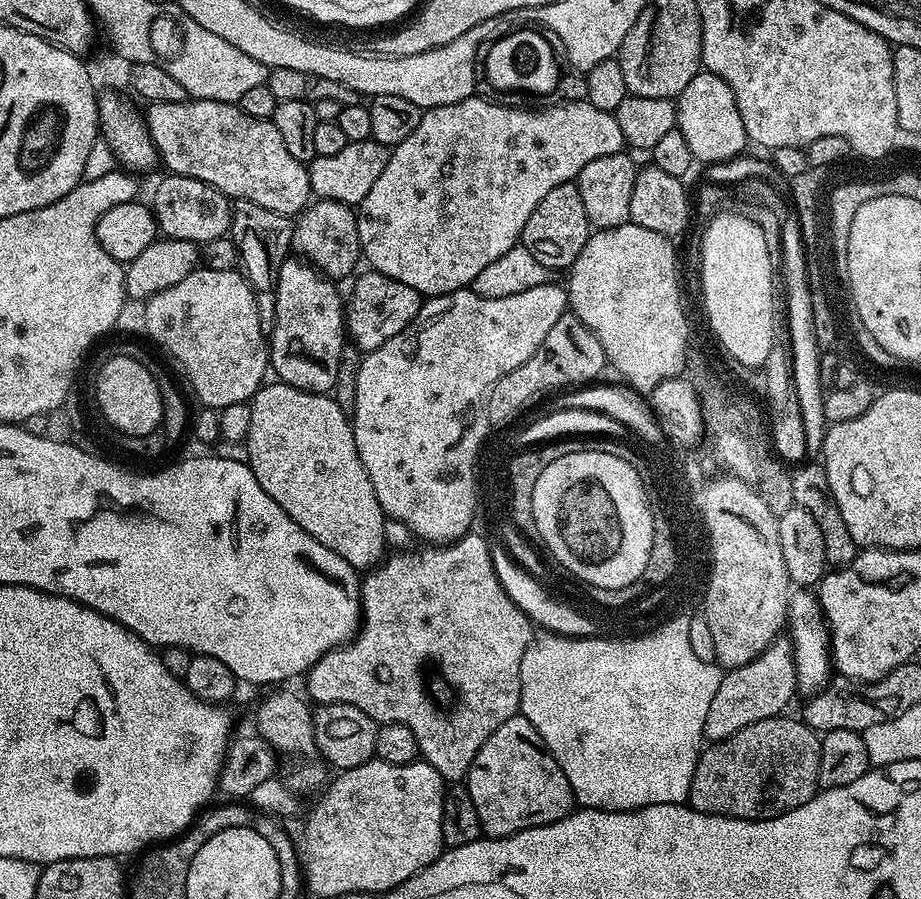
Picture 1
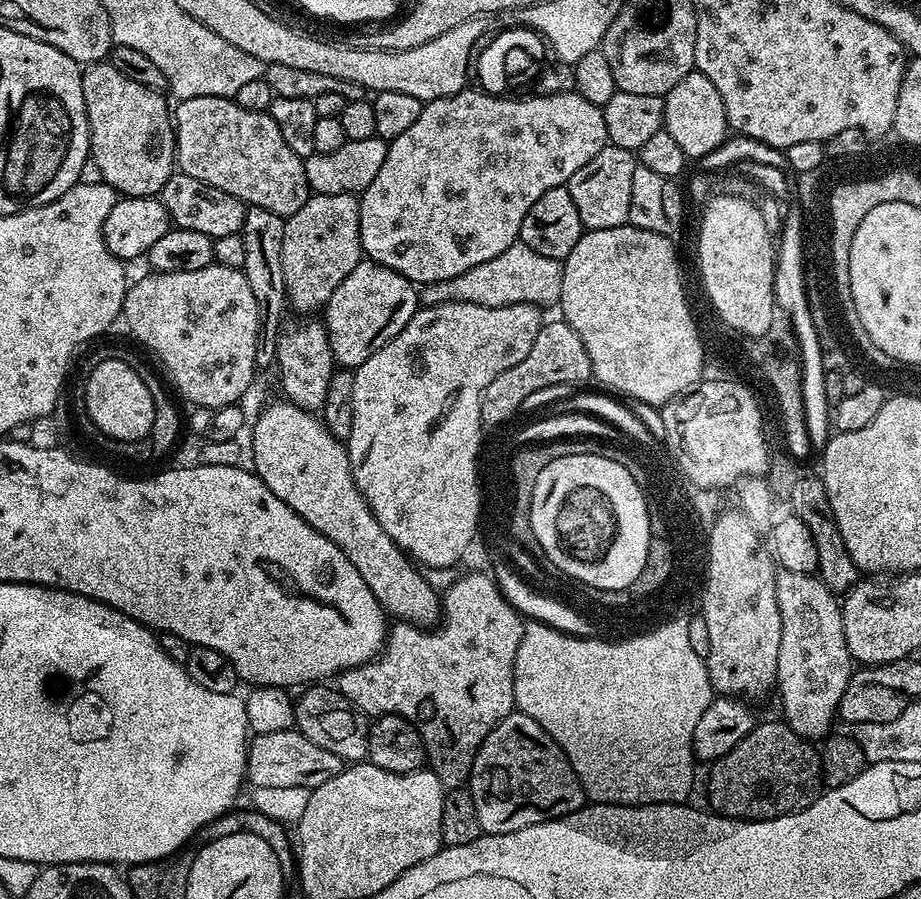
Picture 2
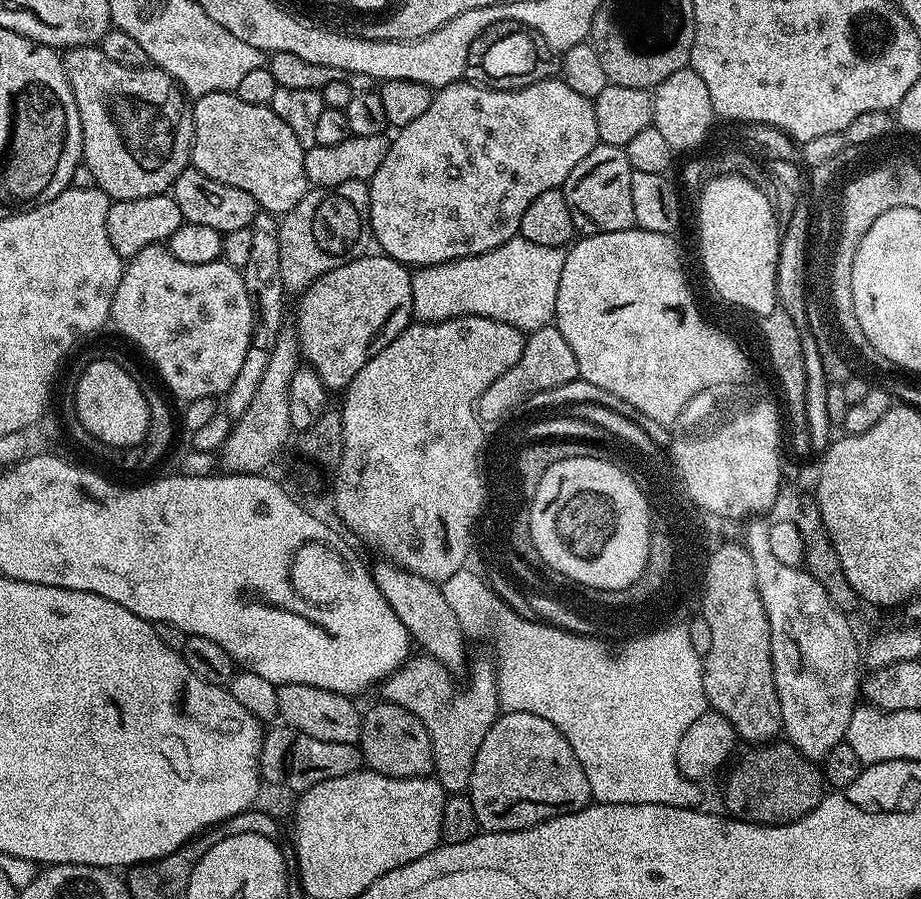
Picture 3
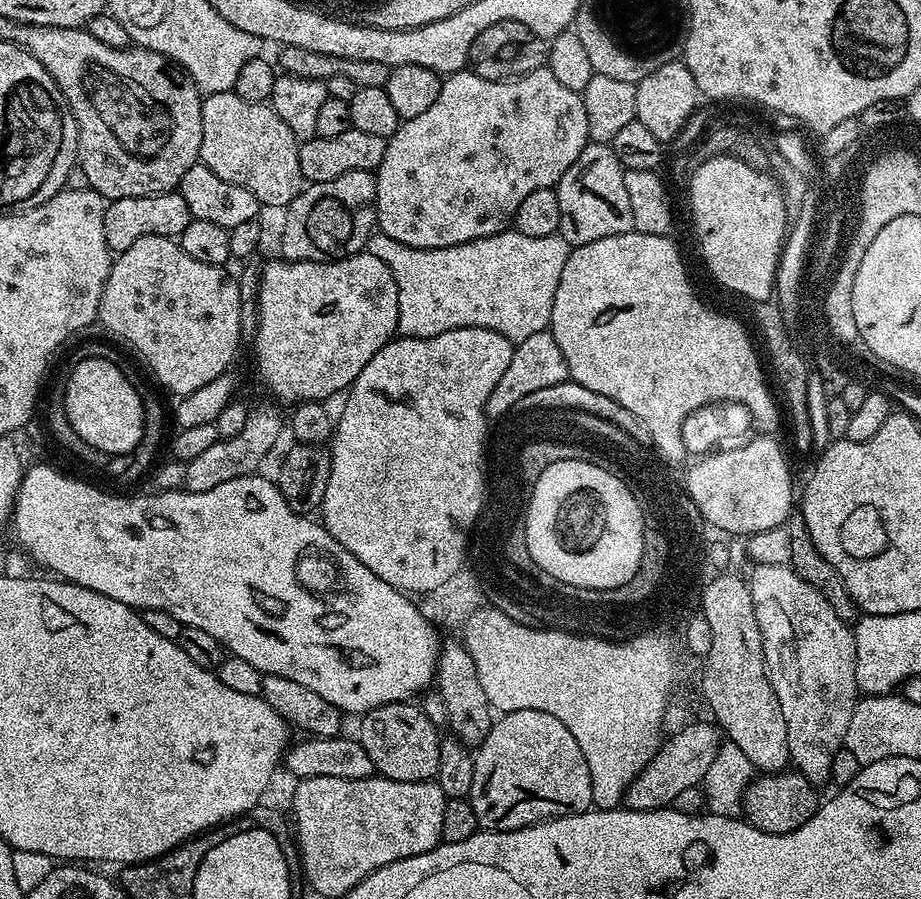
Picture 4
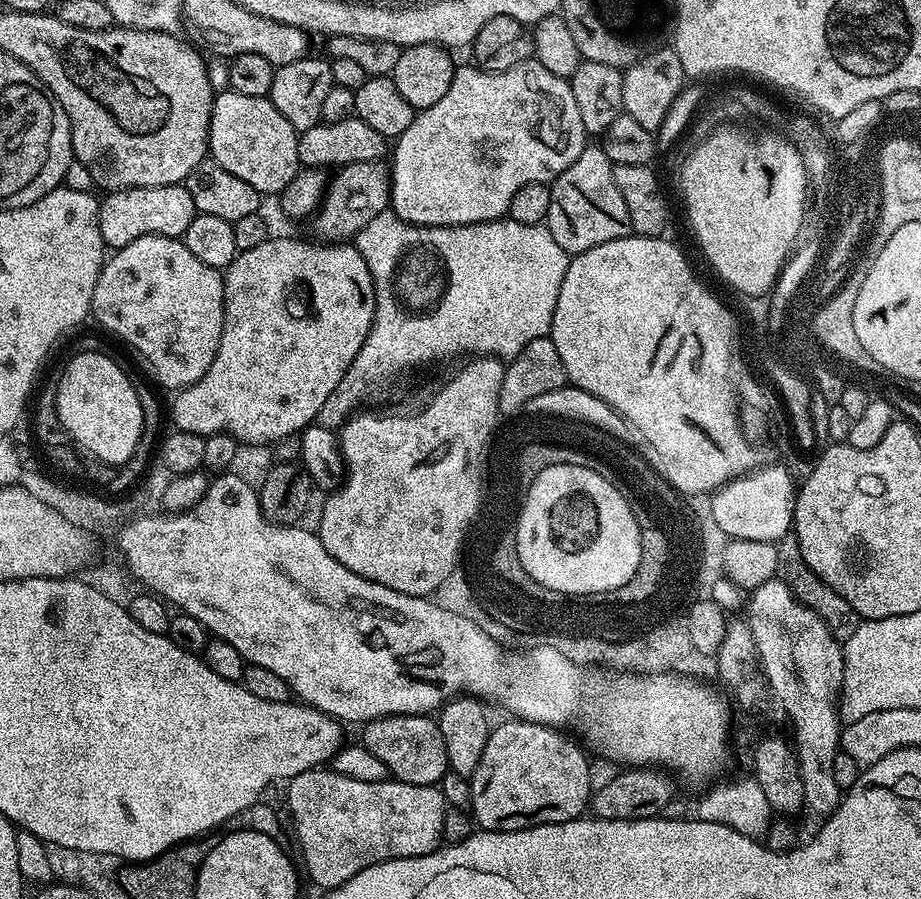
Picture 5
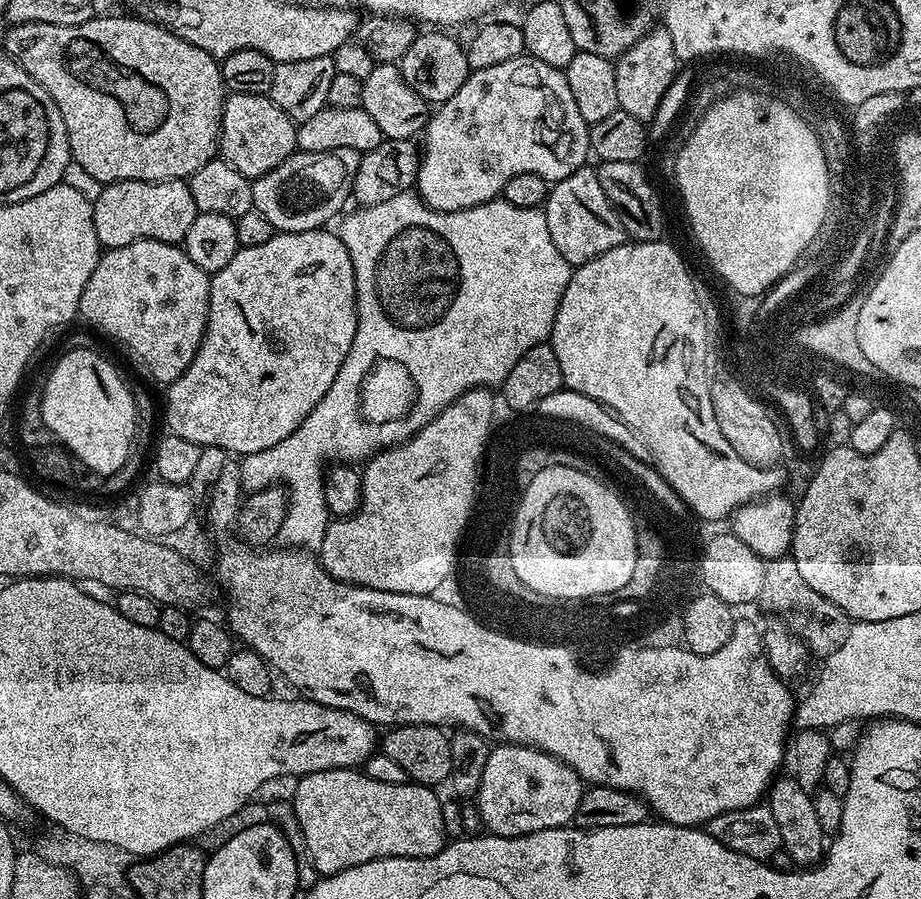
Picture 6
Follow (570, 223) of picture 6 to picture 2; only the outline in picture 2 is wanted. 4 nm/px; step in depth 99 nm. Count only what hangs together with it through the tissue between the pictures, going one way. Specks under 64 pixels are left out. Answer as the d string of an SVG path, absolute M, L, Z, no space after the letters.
M608 144L582 170L578 170L566 185L574 206L578 206L578 218L588 230L623 228L629 223L630 189L634 183L634 170L638 166L635 155L627 148Z

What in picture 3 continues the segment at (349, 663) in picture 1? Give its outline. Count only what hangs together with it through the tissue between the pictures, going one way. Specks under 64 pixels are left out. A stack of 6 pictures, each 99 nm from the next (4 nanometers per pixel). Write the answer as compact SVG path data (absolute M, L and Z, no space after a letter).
M427 654L419 655L405 660L383 681L383 699L387 703L410 710L410 714L414 714L414 718L418 718L418 722L426 726L426 734L430 734L434 750L432 766L435 779L440 781L445 793L460 794L467 789L472 777L482 738L486 738L490 726L502 712L496 685L496 670L491 659L476 660L472 664L468 684L459 688L452 681L453 673L449 669Z

